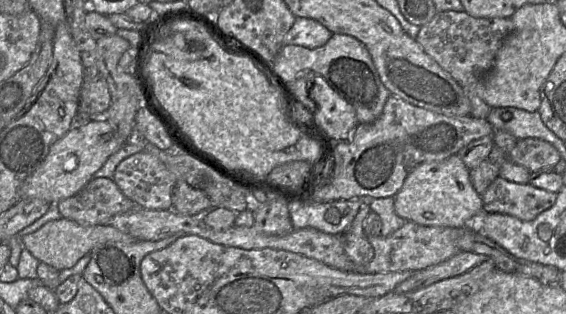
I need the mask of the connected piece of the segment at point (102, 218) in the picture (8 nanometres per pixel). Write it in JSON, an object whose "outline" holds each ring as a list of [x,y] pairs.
{"outline":[[[93,178],[76,195],[57,203],[61,216],[81,225],[107,225],[115,215],[137,206],[109,178]]]}

